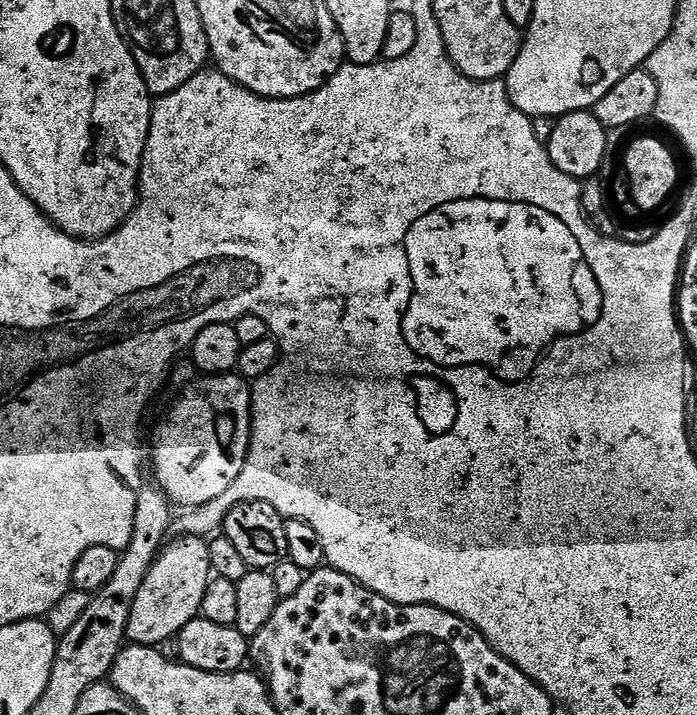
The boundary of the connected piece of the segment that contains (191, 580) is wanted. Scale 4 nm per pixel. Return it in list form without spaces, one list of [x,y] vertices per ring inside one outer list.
[[[197,534],[182,536],[171,541],[153,561],[142,587],[138,590],[138,598],[134,598],[134,606],[130,610],[127,639],[134,644],[145,646],[164,646],[175,638],[186,626],[186,622],[200,616],[202,594],[206,594],[206,586],[212,572],[208,540]]]

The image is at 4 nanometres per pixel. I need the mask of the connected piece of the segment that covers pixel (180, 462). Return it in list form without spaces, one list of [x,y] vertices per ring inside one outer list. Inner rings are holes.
[[[239,374],[201,375],[199,378],[193,379],[192,383],[177,395],[180,397],[173,402],[172,409],[168,412],[168,417],[157,426],[156,437],[152,440],[152,448],[150,444],[150,468],[152,464],[152,472],[156,475],[157,480],[155,480],[155,483],[173,505],[179,506],[181,504],[181,509],[191,510],[203,508],[205,504],[213,504],[230,487],[230,482],[234,482],[234,478],[238,478],[238,474],[242,474],[242,466],[246,462],[246,454],[248,453],[250,438],[252,437],[252,402],[254,393],[248,388],[251,388],[249,381],[243,380]]]

